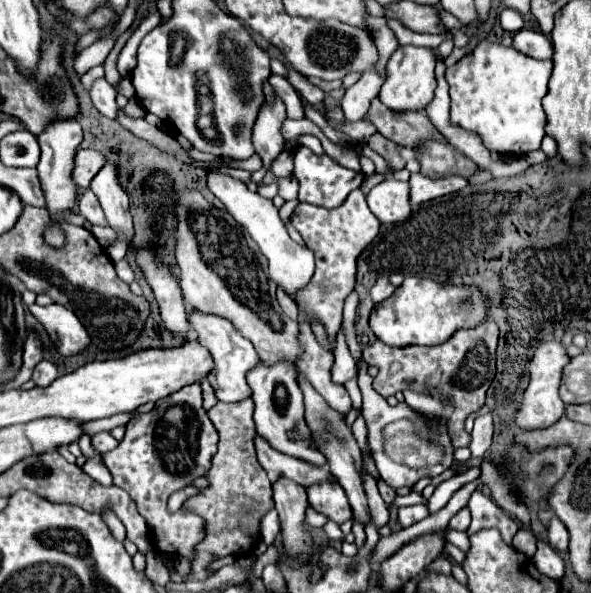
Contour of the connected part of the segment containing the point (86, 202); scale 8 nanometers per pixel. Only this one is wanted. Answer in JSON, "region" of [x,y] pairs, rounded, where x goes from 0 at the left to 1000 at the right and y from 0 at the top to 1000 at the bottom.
{"region":[[[144,319],[144,322],[134,329],[134,359],[137,359],[147,373],[154,373],[154,376],[161,376],[161,379],[181,379],[181,373],[178,373],[178,366],[174,366],[174,356],[171,356],[171,349],[168,349],[168,339],[164,339],[164,332],[157,332],[157,322],[154,322],[154,319]]]}

